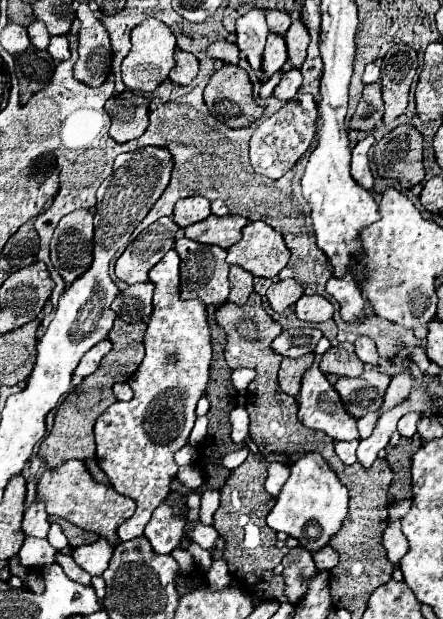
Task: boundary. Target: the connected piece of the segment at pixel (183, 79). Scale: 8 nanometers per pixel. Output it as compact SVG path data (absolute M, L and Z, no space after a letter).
M180 49L174 53L174 59L176 59L176 65L170 71L170 81L176 85L190 85L198 75L198 59L192 53L186 53Z

